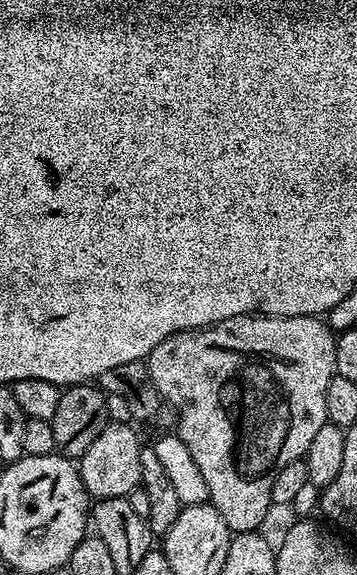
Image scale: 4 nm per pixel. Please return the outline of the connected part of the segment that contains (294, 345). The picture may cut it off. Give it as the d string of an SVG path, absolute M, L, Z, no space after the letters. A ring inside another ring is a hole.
M235 316L229 320L223 320L212 324L209 328L193 328L191 332L175 332L168 336L146 358L150 378L154 378L154 386L158 386L158 394L161 401L170 403L176 407L176 420L180 423L178 434L182 442L186 442L186 450L194 458L198 470L206 481L208 498L222 514L222 522L230 533L255 532L261 526L260 523L268 516L268 508L273 507L272 487L275 476L282 470L282 466L290 466L290 462L301 459L304 451L310 446L314 434L322 430L322 426L328 423L326 414L326 386L330 386L330 378L336 375L334 366L334 346L336 336L327 323L320 316Z

